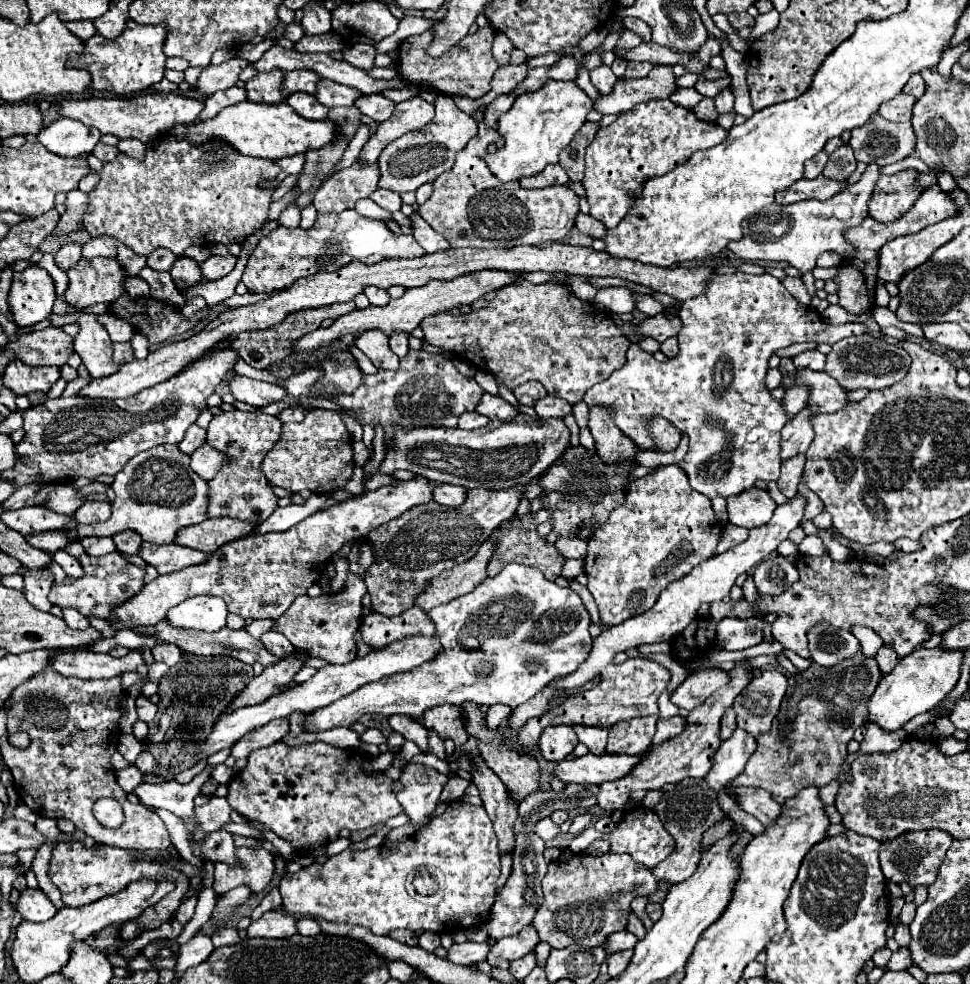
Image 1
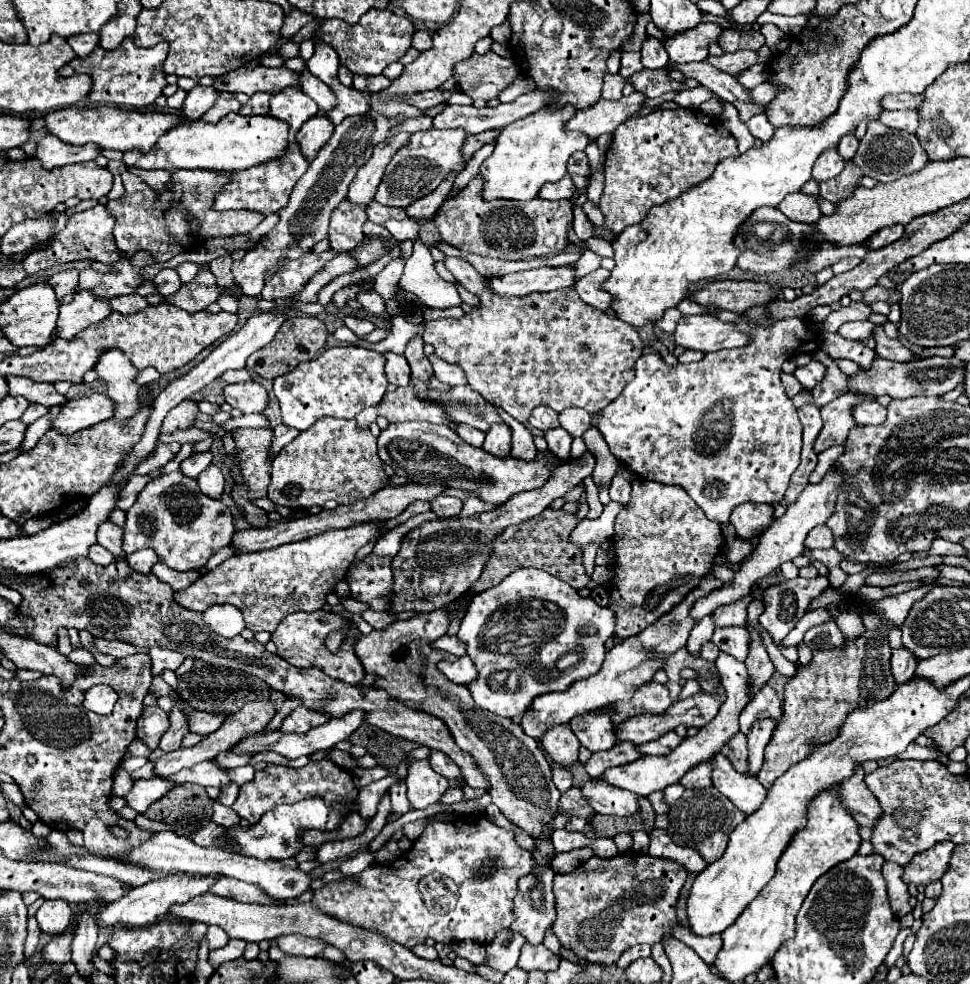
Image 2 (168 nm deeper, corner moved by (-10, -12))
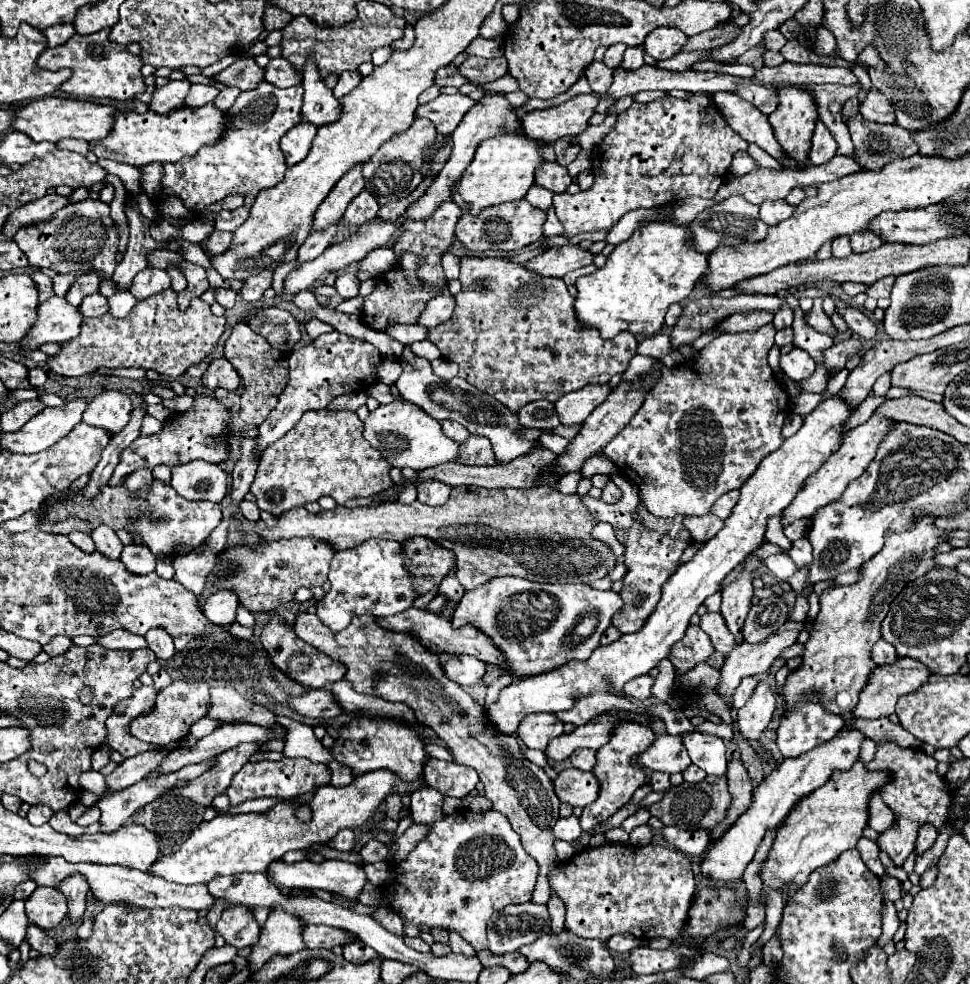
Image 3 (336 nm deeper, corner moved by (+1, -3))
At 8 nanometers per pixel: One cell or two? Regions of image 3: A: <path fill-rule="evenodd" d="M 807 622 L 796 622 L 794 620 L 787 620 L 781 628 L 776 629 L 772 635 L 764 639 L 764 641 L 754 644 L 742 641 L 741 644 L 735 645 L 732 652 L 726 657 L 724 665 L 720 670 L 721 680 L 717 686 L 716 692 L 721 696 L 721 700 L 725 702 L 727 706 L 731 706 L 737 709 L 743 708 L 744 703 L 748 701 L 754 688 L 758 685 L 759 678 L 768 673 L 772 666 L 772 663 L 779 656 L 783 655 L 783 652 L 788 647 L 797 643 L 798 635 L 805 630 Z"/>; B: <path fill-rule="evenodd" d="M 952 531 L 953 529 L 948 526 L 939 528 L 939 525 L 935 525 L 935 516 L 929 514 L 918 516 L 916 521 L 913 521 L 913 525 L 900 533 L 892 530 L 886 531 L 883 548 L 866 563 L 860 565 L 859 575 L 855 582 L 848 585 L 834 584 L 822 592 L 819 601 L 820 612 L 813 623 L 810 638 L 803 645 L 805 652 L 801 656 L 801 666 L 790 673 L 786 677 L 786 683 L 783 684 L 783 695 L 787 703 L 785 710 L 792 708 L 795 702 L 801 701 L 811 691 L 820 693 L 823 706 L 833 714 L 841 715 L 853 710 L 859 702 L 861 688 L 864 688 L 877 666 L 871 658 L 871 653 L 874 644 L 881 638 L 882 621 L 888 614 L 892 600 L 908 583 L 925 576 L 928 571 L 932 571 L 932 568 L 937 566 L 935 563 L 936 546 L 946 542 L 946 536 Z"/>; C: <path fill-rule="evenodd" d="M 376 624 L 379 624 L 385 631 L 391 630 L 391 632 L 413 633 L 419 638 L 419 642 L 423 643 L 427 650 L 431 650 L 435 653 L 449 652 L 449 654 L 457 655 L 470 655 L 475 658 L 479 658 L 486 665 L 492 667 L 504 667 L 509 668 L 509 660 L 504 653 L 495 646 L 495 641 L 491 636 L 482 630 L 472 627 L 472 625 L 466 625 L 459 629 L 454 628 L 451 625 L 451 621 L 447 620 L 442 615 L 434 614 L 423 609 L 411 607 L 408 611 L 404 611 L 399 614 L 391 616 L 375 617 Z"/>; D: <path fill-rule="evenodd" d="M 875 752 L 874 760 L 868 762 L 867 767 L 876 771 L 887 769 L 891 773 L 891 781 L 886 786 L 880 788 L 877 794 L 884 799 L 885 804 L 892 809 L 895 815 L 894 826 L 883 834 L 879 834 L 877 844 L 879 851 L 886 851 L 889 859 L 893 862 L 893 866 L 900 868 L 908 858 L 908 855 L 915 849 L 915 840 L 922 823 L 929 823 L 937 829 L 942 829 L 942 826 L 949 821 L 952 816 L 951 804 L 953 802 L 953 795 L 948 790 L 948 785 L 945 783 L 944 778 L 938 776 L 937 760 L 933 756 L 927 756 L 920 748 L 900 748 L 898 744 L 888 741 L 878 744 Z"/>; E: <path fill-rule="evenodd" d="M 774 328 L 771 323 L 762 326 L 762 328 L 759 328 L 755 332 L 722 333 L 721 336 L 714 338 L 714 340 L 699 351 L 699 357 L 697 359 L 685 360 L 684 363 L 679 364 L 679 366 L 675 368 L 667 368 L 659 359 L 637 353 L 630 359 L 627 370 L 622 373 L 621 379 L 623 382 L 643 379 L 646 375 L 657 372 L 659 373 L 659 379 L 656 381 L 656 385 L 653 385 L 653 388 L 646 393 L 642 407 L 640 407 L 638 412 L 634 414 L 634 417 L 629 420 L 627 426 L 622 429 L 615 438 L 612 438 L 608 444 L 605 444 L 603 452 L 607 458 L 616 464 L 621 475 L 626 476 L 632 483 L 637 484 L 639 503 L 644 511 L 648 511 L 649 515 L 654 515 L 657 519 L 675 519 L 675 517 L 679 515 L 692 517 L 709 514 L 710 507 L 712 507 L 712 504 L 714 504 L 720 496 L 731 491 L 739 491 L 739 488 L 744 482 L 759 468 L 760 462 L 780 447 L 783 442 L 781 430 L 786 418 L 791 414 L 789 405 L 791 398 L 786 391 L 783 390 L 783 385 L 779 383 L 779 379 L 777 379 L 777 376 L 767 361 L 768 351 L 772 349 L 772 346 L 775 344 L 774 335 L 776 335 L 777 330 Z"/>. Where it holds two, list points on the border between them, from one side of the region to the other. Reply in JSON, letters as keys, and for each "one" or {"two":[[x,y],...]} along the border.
{"A":{"two":[[758,678],[754,675],[746,676],[733,690],[731,704]]},"B":"one","C":"one","D":"one","E":"one"}

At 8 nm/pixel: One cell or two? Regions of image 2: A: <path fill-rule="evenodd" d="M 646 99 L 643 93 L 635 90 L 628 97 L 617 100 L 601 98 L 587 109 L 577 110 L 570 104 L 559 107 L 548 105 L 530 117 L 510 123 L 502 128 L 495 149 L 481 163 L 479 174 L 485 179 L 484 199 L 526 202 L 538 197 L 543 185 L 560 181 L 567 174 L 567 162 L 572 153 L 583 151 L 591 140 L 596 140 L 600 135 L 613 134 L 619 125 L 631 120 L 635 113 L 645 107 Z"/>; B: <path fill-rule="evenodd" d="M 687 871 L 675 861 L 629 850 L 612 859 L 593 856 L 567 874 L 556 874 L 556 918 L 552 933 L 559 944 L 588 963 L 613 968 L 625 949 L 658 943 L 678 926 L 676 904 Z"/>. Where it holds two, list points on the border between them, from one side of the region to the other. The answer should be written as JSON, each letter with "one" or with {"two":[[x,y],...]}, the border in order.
{"A":{"two":[[578,110],[566,123],[565,127],[570,130],[584,132],[591,139]]},"B":"one"}

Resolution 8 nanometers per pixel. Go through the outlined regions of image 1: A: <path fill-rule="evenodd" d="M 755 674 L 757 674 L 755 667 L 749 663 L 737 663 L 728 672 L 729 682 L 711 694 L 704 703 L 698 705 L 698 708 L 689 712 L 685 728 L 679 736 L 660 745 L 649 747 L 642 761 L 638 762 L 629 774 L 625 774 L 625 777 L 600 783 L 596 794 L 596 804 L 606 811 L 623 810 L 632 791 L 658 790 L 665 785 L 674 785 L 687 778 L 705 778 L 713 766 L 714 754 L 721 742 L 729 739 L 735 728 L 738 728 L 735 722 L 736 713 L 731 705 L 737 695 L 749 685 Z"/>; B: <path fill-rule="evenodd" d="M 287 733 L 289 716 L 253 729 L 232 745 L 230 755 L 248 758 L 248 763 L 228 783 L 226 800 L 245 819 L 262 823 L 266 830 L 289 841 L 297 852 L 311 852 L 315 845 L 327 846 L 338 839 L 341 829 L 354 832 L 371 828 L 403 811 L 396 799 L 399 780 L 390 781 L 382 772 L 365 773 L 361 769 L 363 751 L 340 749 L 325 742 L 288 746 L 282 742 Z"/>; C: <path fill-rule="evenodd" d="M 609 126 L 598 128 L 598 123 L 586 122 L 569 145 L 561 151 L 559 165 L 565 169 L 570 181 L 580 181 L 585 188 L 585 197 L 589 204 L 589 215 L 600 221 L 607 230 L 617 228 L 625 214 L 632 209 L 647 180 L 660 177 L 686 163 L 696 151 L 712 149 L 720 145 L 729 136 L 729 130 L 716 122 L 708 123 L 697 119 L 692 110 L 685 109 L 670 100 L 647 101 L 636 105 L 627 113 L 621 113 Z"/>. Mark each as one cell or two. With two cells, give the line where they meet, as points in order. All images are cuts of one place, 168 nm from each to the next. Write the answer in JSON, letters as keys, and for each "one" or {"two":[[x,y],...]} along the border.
{"A":{"two":[[730,708],[722,714],[719,721],[719,739],[721,741]]},"B":{"two":[[281,741],[279,740],[273,744],[256,748],[248,757]]},"C":{"two":[[598,128],[592,140],[586,146],[581,181]]}}

